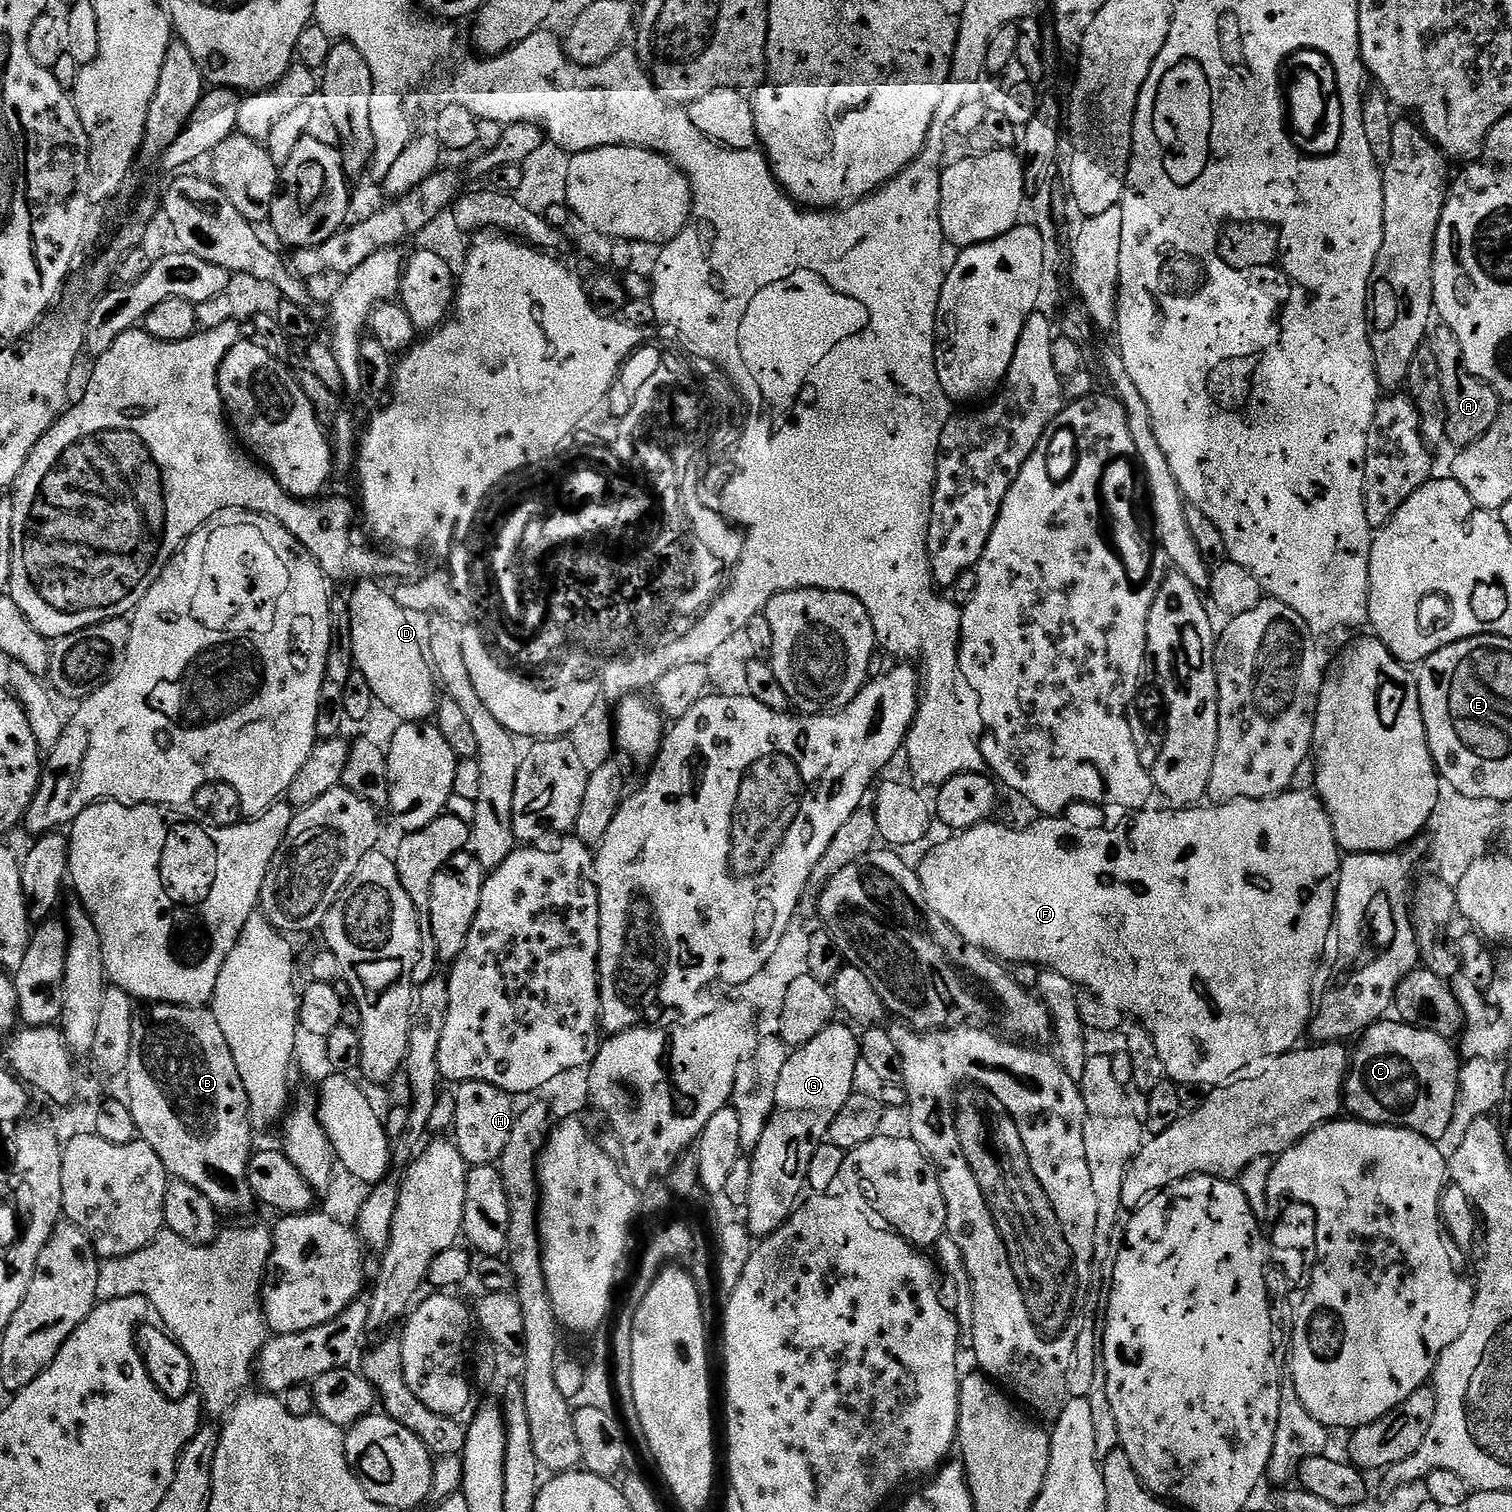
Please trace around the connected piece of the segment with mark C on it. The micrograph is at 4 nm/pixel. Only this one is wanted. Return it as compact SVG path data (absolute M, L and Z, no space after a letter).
M1389 1018L1381 1019L1379 1022L1370 1025L1369 1028L1365 1028L1359 1039L1355 1041L1355 1043L1357 1042L1356 1049L1351 1049L1351 1115L1355 1117L1355 1119L1363 1120L1366 1124L1386 1124L1393 1128L1409 1128L1418 1134L1422 1134L1426 1138L1440 1136L1440 1133L1444 1132L1445 1126L1451 1127L1458 1115L1458 1101L1460 1099L1460 1085L1462 1083L1462 1077L1460 1077L1460 1064L1462 1065L1461 1057L1458 1055L1457 1049L1454 1047L1451 1039L1440 1037L1438 1034L1431 1033L1430 1030L1405 1024L1396 1018L1392 1018L1392 1020L1388 1019Z

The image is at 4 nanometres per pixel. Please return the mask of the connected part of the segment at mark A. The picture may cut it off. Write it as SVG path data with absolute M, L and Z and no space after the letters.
M1437 327L1436 344L1431 345L1432 353L1438 360L1438 374L1442 380L1442 398L1446 410L1446 430L1444 435L1447 443L1456 444L1457 449L1473 444L1478 438L1494 426L1502 407L1502 401L1489 384L1484 384L1474 374L1464 368L1462 346L1458 346L1458 338L1448 328Z

